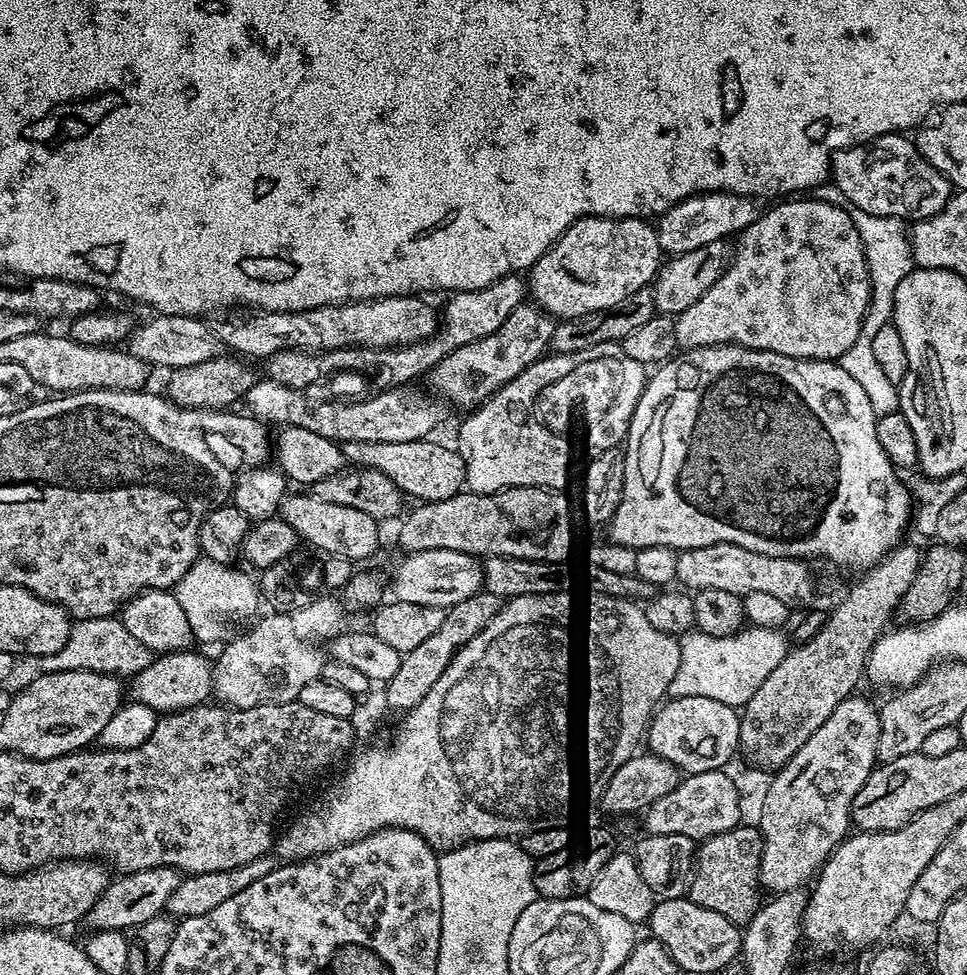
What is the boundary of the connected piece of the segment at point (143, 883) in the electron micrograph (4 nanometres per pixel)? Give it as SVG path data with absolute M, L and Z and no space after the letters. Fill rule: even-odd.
M151 868L117 875L108 883L106 890L94 902L88 911L86 924L92 930L118 931L123 933L129 928L138 926L138 922L146 922L150 918L161 915L170 902L170 894L178 890L182 876L174 868ZM117 879L117 880L116 880Z

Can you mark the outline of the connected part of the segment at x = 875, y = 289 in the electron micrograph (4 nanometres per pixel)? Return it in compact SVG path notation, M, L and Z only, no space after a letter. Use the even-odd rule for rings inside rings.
M831 182L819 184L817 188L811 189L810 196L813 200L825 200L831 204L837 204L840 208L847 208L858 230L858 238L862 238L870 278L870 302L858 338L854 338L854 346L850 346L850 350L846 350L846 354L840 356L838 363L842 370L846 370L846 374L850 374L850 378L854 378L854 382L858 382L858 386L862 386L862 391L870 400L870 406L876 411L877 416L885 416L899 409L900 393L897 385L892 384L878 366L871 343L874 334L882 326L892 323L894 290L898 290L898 282L902 282L902 278L906 278L906 274L914 267L912 245L905 221L898 220L895 216L866 214L866 210L858 210L858 206L849 204L846 194L842 194L842 190L838 190L838 186Z

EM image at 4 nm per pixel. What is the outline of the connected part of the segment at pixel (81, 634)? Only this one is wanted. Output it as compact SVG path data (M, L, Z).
M115 616L102 618L86 618L73 623L70 634L66 638L66 646L56 654L39 657L38 664L44 672L61 672L62 670L90 670L98 674L110 674L121 678L137 676L154 658L154 653L138 638L133 638L130 630L122 626L122 622Z

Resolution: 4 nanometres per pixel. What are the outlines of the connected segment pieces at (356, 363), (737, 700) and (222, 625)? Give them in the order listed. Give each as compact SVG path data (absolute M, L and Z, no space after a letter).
M519 275L503 276L498 282L486 286L482 290L454 292L447 297L448 305L442 308L442 319L438 324L435 336L427 336L413 344L401 344L398 348L335 348L325 352L303 352L297 348L278 350L263 361L263 375L274 382L282 382L282 386L290 386L308 390L311 384L324 380L327 376L336 376L339 372L357 372L360 376L372 380L373 389L387 390L404 388L411 380L427 377L428 372L446 358L454 350L466 346L470 342L478 342L478 338L486 338L486 334L494 334L514 309L525 303L526 284Z
M746 626L731 636L705 635L700 630L691 633L692 648L683 653L682 656L682 684L686 687L687 695L698 698L714 698L714 702L726 702L726 706L737 710L743 709L743 704L755 701L759 697L760 690L774 669L784 661L790 651L790 643L784 637L783 631L774 628L759 628Z
M198 558L176 583L174 591L180 599L182 614L186 614L186 622L190 622L192 635L199 643L200 640L204 644L212 644L220 639L223 641L229 635L228 623L231 620L250 615L259 606L260 600L262 604L257 581L251 580L242 569L236 567L207 558Z

